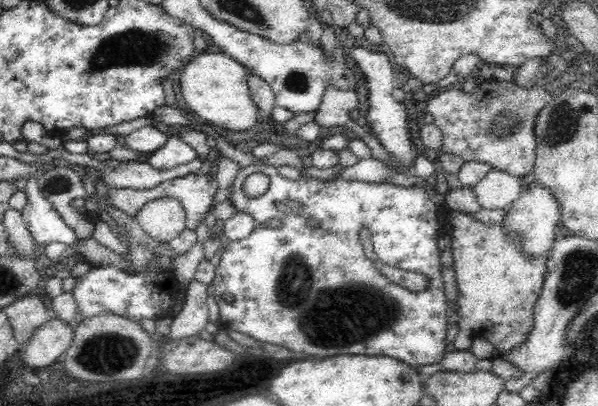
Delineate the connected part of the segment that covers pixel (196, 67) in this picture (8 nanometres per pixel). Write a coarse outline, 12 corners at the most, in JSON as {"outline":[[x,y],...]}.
{"outline":[[220,51],[194,55],[180,89],[204,123],[256,121],[247,70]]}

